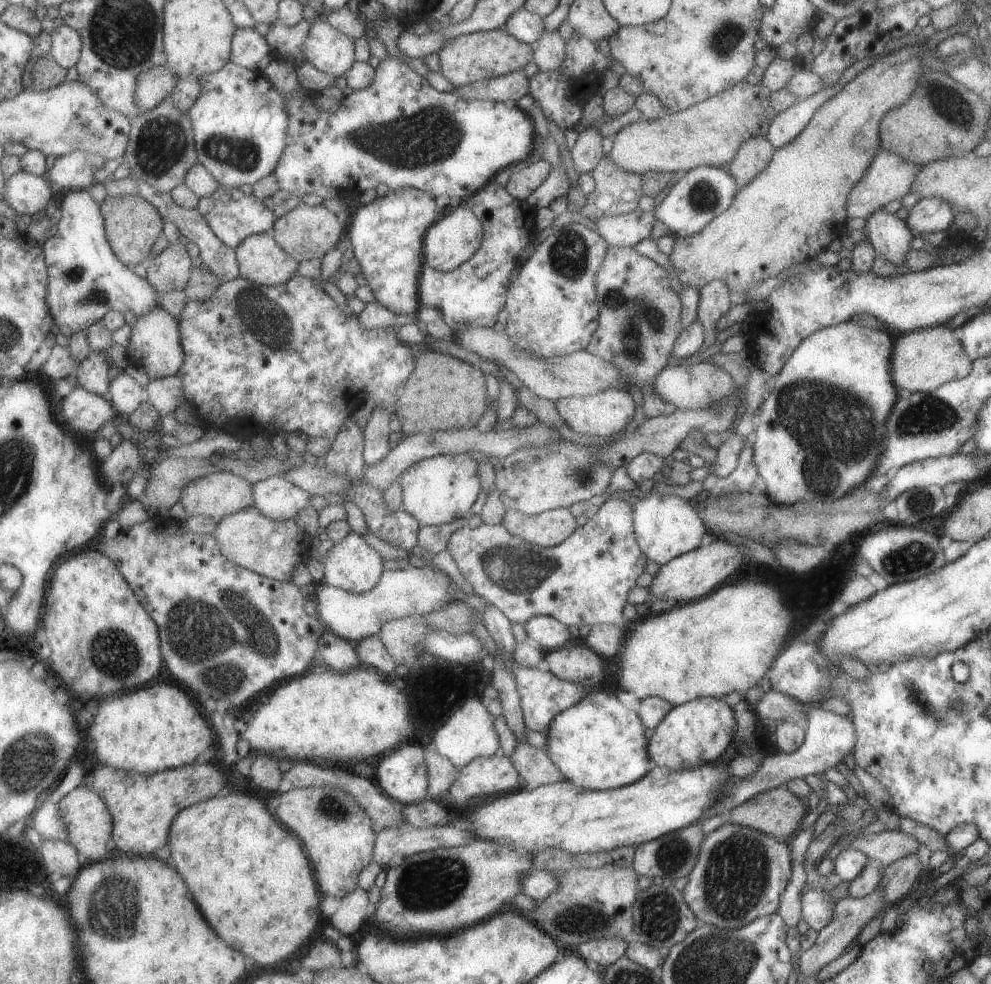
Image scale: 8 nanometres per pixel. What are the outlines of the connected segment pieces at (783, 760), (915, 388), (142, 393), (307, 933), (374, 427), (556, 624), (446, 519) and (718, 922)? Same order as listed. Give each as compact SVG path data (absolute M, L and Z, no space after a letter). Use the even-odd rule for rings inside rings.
M815 704L807 710L806 718L803 744L795 752L789 754L777 752L770 756L764 755L764 758L760 760L759 768L745 778L729 777L728 781L720 786L710 815L727 813L760 792L781 785L788 786L787 782L790 780L802 779L805 775L824 773L827 768L833 768L836 764L846 762L856 741L856 734L851 720L846 718L845 715L824 711Z
M937 325L907 331L893 340L890 373L893 384L910 393L932 391L944 382L960 379L970 373L972 361L964 353L961 343L951 335L947 325Z
M121 372L111 381L109 398L123 417L135 412L146 397L146 390L129 374Z
M225 792L223 796L217 795L185 808L175 817L172 826L169 846L175 866L185 882L189 882L203 914L213 922L213 928L229 946L255 958L263 966L275 966L295 954L303 944L309 944L321 922L323 900L313 876L312 860L309 860L302 840L269 812L263 800L245 792Z
M376 407L365 425L366 449L364 457L369 465L384 459L391 450L390 442L394 433L391 430L393 413L385 407Z
M539 615L530 618L523 627L528 638L539 643L545 651L565 647L574 638L569 626L554 616Z
M449 453L426 458L412 464L399 478L404 490L404 510L420 522L420 526L441 526L471 515L471 506L484 490L479 460L471 454Z
M726 822L719 828L705 834L705 838L700 844L700 851L698 859L691 869L691 872L686 876L688 878L683 890L684 901L686 905L691 909L691 912L695 917L698 918L700 924L711 925L720 929L738 929L746 924L749 924L752 920L757 917L764 917L765 915L776 914L777 907L779 906L781 893L785 890L785 885L789 882L790 874L792 873L791 866L791 848L788 842L778 841L777 839L771 838L766 834L757 832L756 830L742 827L741 825L734 825L733 823Z

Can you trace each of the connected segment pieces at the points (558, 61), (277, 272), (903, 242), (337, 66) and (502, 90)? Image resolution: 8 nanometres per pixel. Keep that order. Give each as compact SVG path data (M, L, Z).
M557 30L546 32L535 45L534 63L540 71L558 71L565 60L565 42Z
M265 233L246 238L237 248L240 273L258 285L274 287L299 272L299 261Z
M884 208L875 211L865 221L863 230L866 240L870 242L876 256L887 260L893 266L903 265L905 255L911 250L909 242L911 242L912 238L912 234L908 231L906 224L902 220L895 218L894 214L888 214Z
M316 18L305 41L306 60L319 70L336 77L345 76L356 64L355 39L331 26L327 20Z
M521 69L494 79L483 79L470 85L458 86L451 92L464 99L517 102L530 92L530 80L527 80L525 71Z

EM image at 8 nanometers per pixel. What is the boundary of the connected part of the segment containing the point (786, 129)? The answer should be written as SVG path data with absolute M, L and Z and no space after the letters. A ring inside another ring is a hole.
M835 83L829 87L824 86L815 94L804 99L799 99L792 107L778 113L768 124L766 139L773 145L774 149L781 148L790 143L805 128L807 122L818 106L833 96L841 86Z

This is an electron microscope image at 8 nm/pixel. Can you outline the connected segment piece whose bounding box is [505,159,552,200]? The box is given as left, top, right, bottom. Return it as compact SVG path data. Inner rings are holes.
M541 159L510 175L506 189L515 197L527 200L551 174L551 164Z

